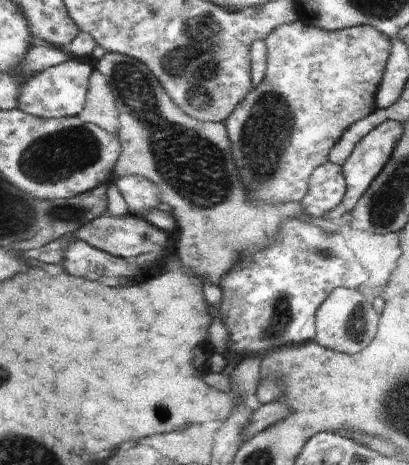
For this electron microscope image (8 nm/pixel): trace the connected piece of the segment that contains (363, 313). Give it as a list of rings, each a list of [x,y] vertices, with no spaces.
[[[336,288],[316,310],[315,337],[320,346],[348,354],[364,350],[376,336],[382,314],[374,309],[372,298],[364,298],[356,288]]]

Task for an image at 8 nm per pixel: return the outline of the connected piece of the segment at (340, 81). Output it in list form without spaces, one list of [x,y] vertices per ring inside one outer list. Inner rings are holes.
[[[302,21],[284,22],[278,28],[272,30],[265,38],[265,45],[267,48],[267,66],[264,75],[264,80],[253,88],[248,94],[236,105],[234,112],[225,120],[226,132],[228,132],[228,140],[230,140],[230,148],[236,170],[240,174],[240,182],[246,190],[246,196],[252,202],[264,202],[264,204],[286,204],[288,202],[299,202],[306,196],[308,192],[308,183],[310,182],[310,175],[321,164],[328,161],[328,155],[334,145],[340,140],[340,137],[352,126],[352,124],[362,120],[364,116],[368,116],[374,112],[376,93],[382,80],[388,57],[390,56],[390,40],[388,36],[378,32],[372,26],[356,26],[343,29],[336,29],[335,31],[326,31],[322,28],[312,26],[311,24],[304,24]]]

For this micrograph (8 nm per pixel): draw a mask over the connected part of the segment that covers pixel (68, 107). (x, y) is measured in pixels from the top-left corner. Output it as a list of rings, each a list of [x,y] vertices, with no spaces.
[[[70,58],[66,62],[58,63],[48,70],[34,74],[32,78],[24,82],[18,109],[32,116],[48,119],[77,116],[84,108],[89,76],[92,71],[89,64]]]

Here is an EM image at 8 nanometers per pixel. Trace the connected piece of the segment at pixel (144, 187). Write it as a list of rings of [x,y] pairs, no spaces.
[[[130,175],[115,177],[113,181],[126,201],[128,214],[142,218],[144,212],[160,204],[160,192],[147,178]]]

